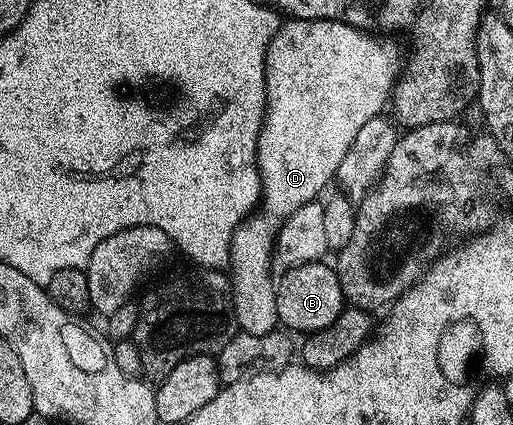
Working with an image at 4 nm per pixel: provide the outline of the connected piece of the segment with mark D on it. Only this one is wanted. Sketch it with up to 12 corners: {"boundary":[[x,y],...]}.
{"boundary":[[289,18],[265,55],[259,207],[228,267],[237,327],[276,329],[277,235],[380,117],[376,35]]}

